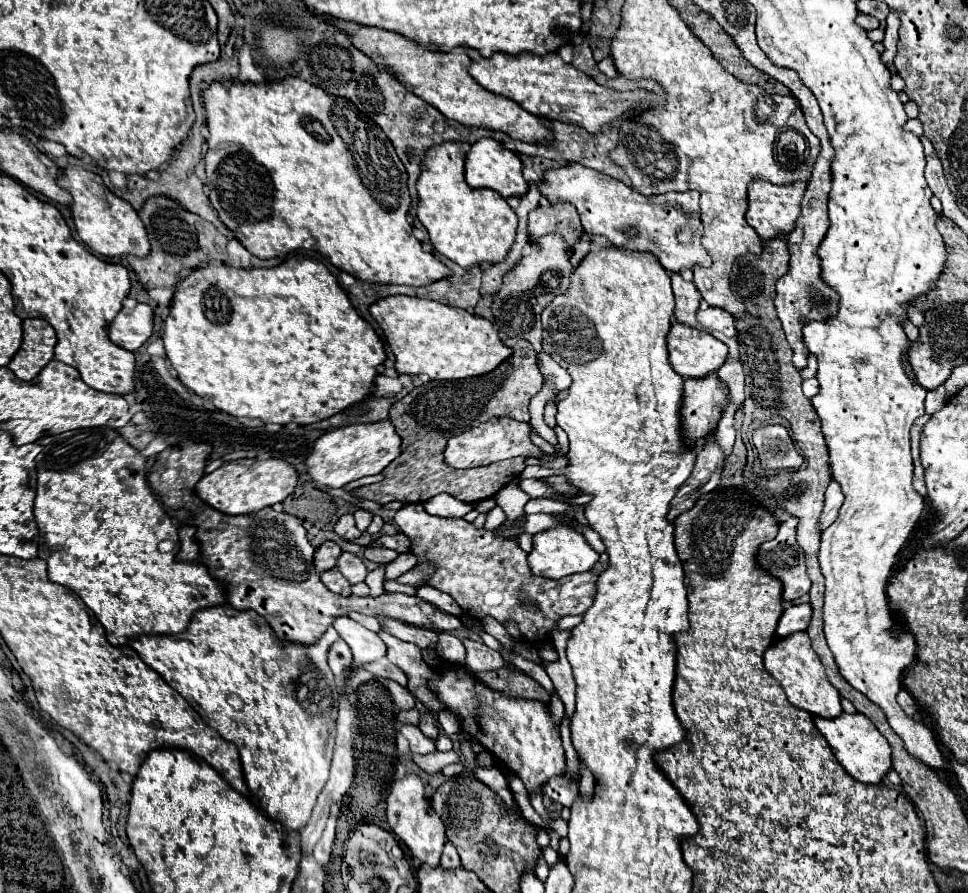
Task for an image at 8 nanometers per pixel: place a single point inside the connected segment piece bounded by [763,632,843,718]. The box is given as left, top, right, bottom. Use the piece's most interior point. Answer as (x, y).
(793, 663)

